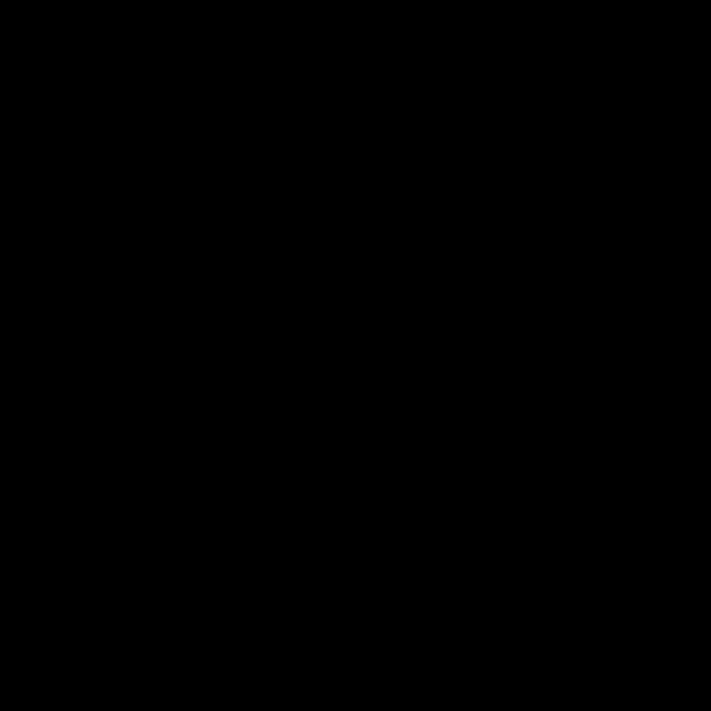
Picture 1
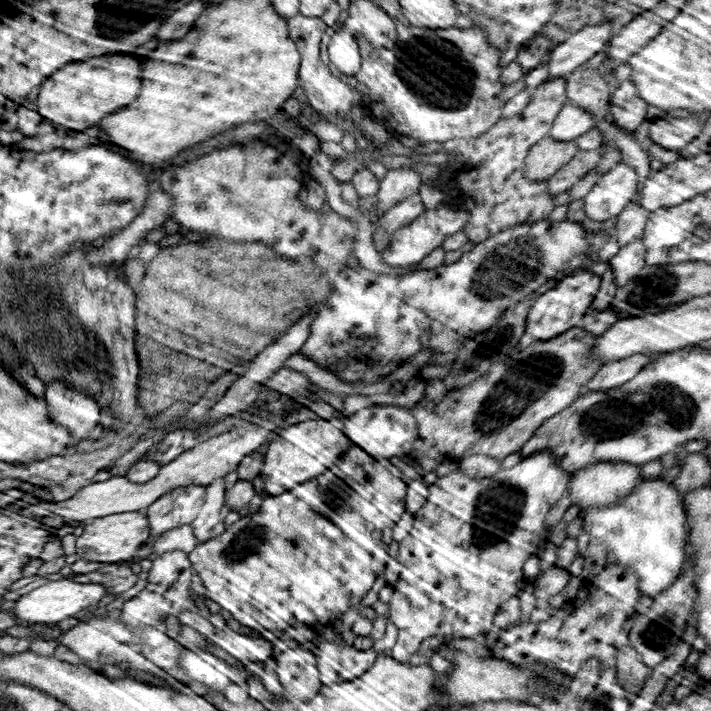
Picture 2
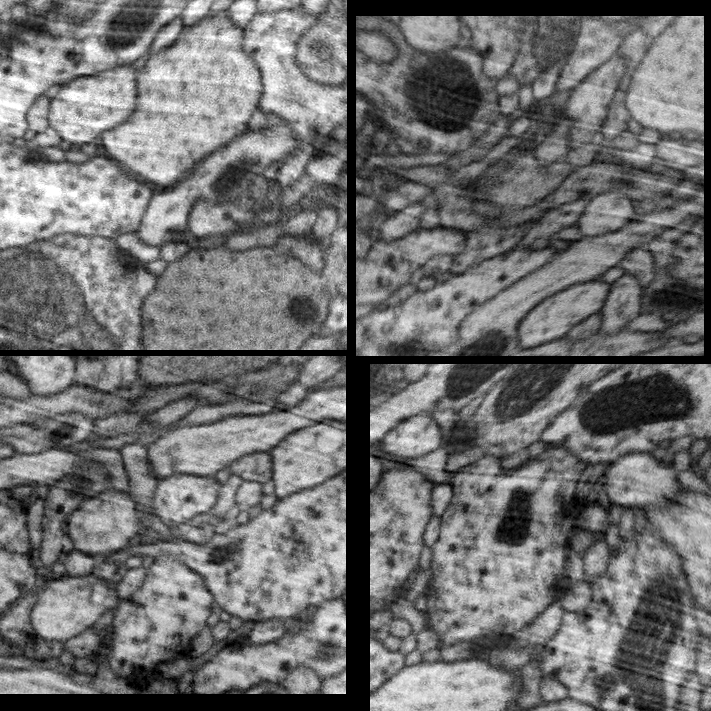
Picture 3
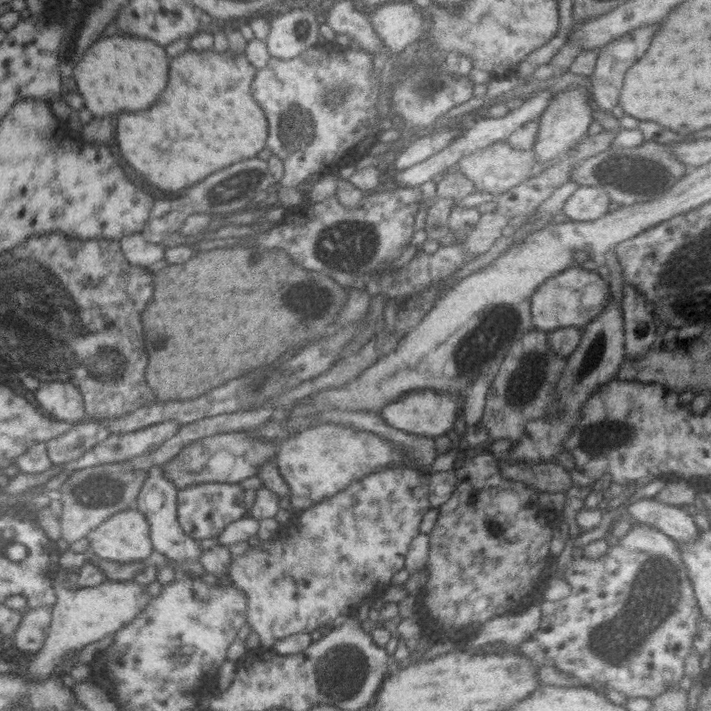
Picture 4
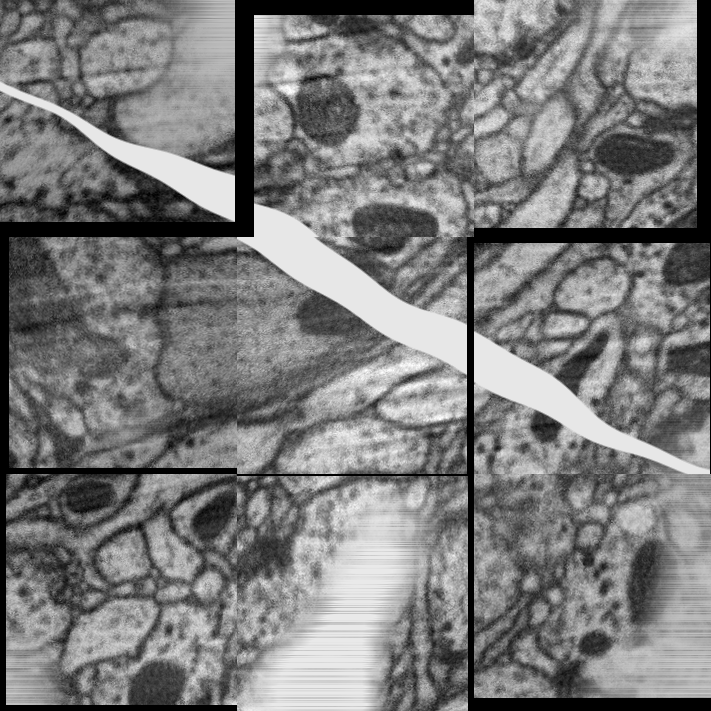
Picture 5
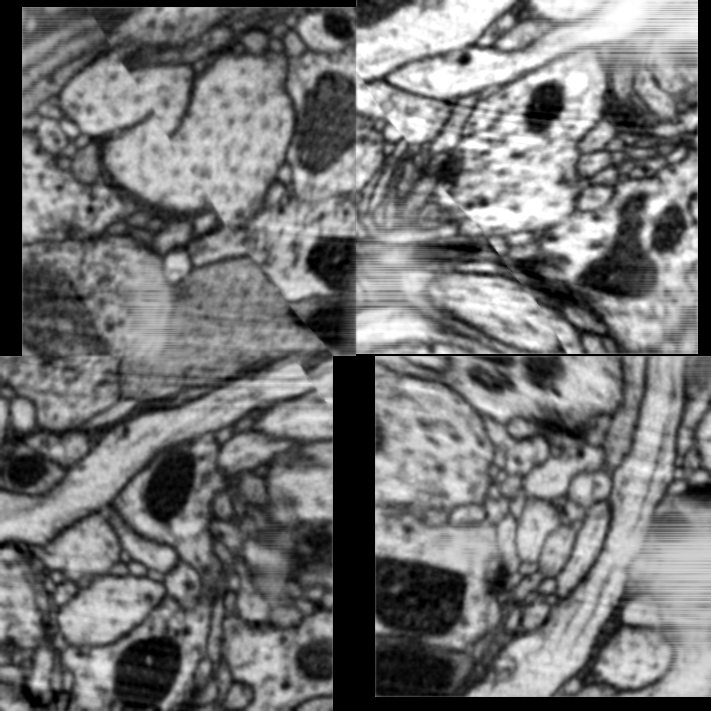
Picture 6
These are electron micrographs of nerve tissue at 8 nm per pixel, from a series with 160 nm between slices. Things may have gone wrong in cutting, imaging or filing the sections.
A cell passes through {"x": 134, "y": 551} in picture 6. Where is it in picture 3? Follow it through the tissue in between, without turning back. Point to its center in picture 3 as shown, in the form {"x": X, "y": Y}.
{"x": 135, "y": 455}

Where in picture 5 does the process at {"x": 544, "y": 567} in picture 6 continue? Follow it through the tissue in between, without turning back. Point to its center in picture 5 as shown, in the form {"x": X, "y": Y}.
{"x": 497, "y": 159}

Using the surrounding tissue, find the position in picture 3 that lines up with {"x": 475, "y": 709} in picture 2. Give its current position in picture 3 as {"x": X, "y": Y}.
{"x": 520, "y": 707}

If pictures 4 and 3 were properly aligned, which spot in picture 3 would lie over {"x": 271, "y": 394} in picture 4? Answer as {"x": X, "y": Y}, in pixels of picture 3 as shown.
{"x": 280, "y": 392}

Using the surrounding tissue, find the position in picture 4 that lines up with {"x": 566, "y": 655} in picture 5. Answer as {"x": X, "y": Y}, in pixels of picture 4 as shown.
{"x": 572, "y": 644}

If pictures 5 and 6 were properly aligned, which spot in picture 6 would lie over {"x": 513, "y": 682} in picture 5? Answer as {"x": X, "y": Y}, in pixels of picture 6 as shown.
{"x": 457, "y": 284}

